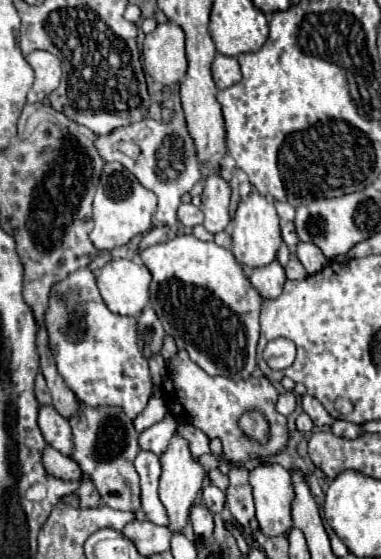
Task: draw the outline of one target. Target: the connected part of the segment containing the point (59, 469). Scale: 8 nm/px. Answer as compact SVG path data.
M45 446L45 450L43 450L43 466L51 476L57 476L63 480L79 480L81 478L79 464L71 456L65 456L51 446Z

